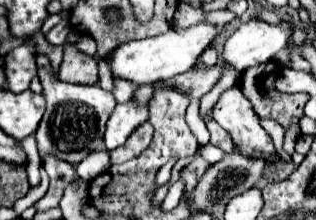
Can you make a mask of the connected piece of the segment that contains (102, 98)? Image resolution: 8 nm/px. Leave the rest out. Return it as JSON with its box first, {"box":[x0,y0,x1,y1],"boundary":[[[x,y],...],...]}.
{"box":[35,59,117,163],"boundary":[[[37,59],[37,69],[43,85],[43,95],[47,99],[47,111],[35,133],[39,153],[53,153],[69,163],[79,163],[103,145],[105,123],[117,101],[111,91],[103,91],[99,85],[73,85],[55,79],[47,59]]]}

